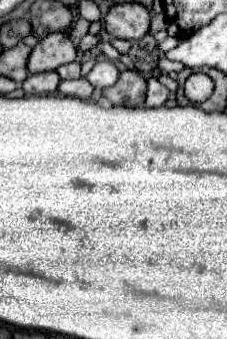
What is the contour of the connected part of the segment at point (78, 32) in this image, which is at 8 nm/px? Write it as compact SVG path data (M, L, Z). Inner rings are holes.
M79 18L79 20L75 22L75 26L69 30L69 36L77 42L77 40L81 40L81 38L87 34L87 30L89 30L89 22L87 22L85 18Z

